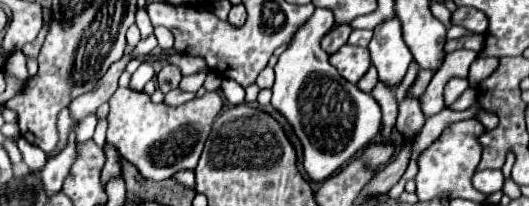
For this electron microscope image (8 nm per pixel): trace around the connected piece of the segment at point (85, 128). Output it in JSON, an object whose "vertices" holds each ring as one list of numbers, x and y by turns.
{"vertices":[[89,114,87,118,83,118,83,120,77,124,77,128,75,128,77,140,89,140,89,138,93,136,95,124,97,124,97,116,95,116,95,114]]}

